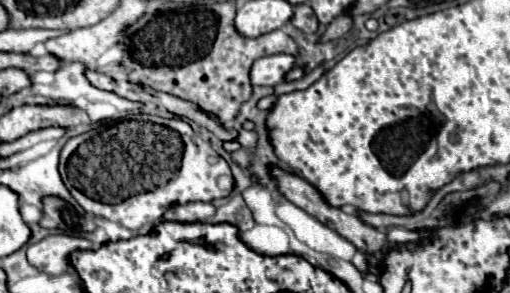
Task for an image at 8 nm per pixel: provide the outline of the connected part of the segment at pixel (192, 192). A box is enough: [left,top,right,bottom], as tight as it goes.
[65,118,231,230]

